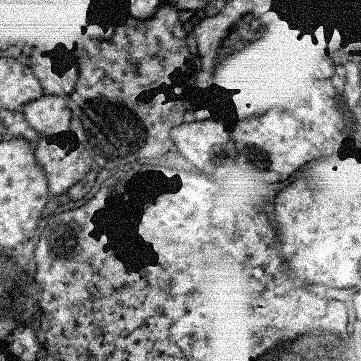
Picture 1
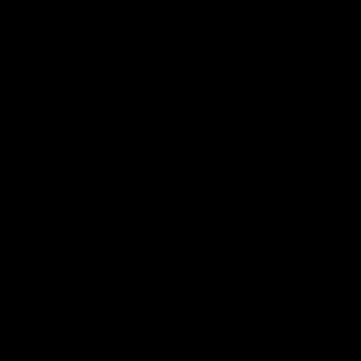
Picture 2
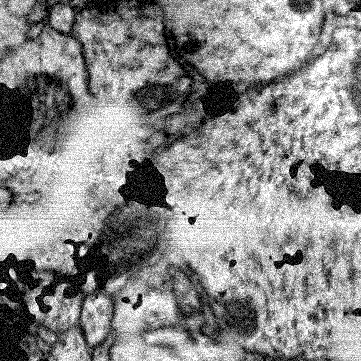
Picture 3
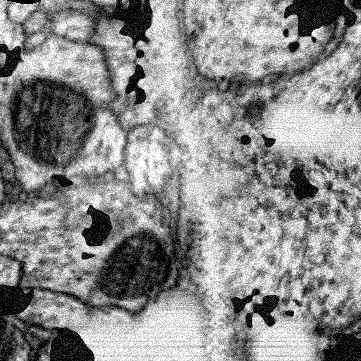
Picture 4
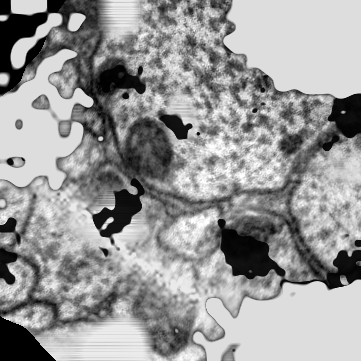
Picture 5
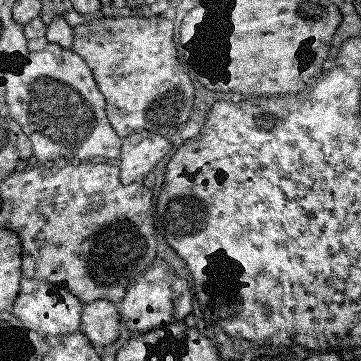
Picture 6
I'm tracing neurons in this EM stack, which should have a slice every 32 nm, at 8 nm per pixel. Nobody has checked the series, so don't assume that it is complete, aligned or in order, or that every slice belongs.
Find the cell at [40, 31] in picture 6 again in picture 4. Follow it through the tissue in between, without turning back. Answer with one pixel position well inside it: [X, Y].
[39, 21]

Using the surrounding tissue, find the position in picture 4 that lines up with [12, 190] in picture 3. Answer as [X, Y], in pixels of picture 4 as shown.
[0, 227]

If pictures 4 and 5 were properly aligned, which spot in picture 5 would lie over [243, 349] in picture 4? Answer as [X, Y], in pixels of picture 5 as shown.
[94, 36]

